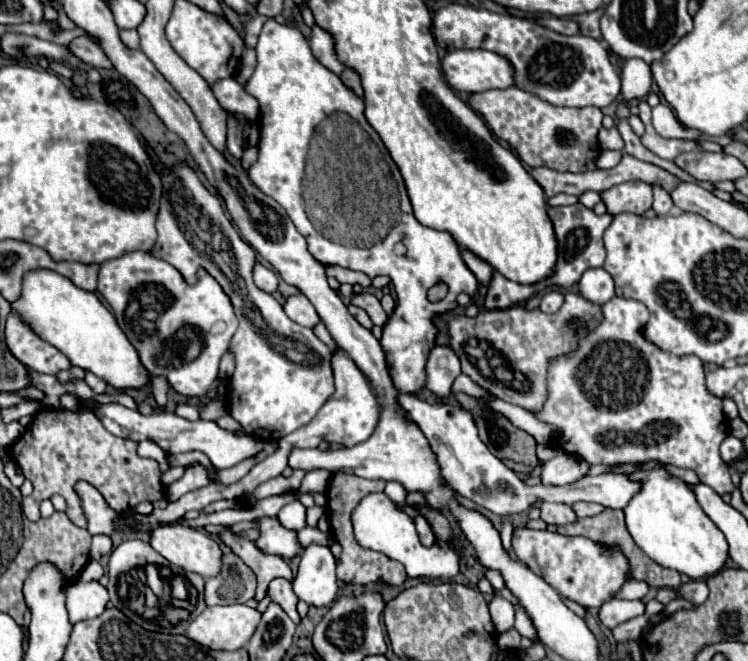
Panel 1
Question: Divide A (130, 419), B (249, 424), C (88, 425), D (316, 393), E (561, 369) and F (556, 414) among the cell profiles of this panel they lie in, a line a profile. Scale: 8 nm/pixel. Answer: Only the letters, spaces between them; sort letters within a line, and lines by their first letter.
A
B D
C
E F

